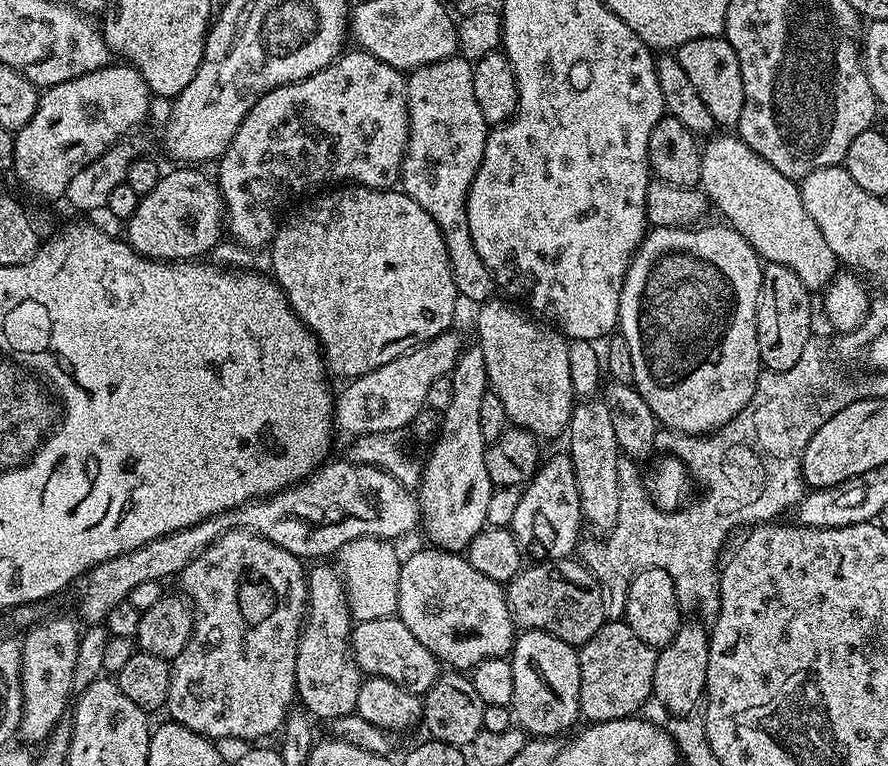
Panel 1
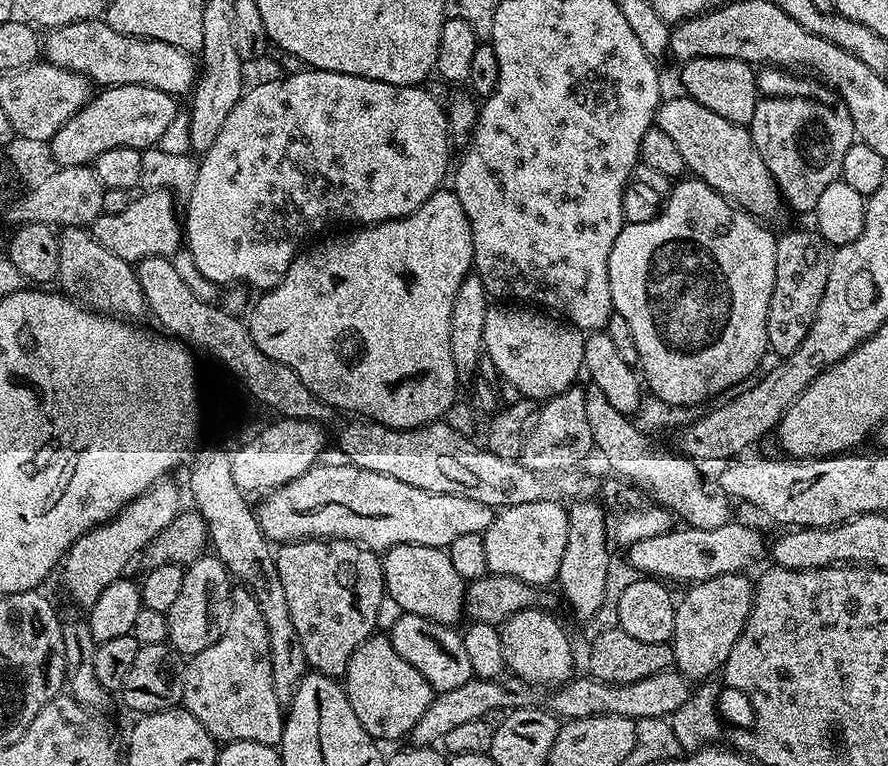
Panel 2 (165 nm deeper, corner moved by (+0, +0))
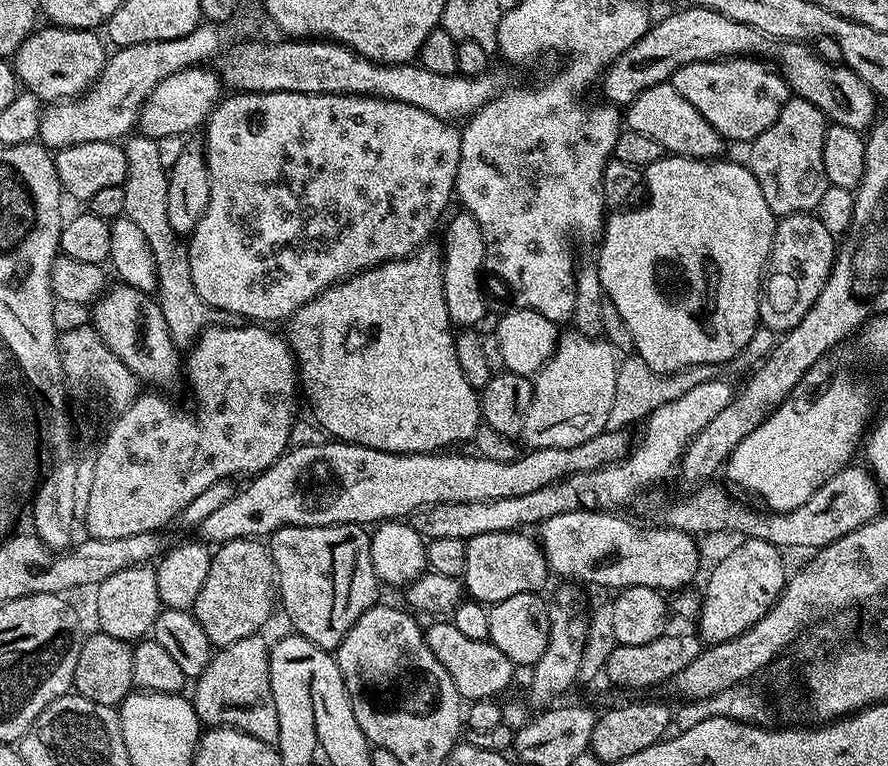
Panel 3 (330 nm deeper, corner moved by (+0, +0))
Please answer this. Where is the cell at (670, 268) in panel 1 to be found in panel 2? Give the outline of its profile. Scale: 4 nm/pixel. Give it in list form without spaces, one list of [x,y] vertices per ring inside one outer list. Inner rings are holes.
[[[684,178],[671,185],[668,199],[663,208],[650,222],[637,224],[625,223],[624,229],[614,238],[614,250],[610,250],[608,277],[610,278],[610,298],[615,312],[622,314],[626,322],[630,322],[630,330],[634,334],[634,343],[638,345],[638,365],[642,373],[643,383],[653,397],[667,404],[691,409],[692,404],[700,404],[735,384],[743,385],[747,376],[755,377],[762,358],[770,350],[766,322],[770,310],[770,294],[774,290],[774,270],[776,269],[777,237],[757,217],[751,216],[743,208],[736,207],[732,201],[718,194],[706,182],[695,178]]]

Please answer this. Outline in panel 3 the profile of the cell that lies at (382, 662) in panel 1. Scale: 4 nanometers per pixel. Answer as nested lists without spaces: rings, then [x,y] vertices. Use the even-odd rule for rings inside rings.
[[[450,622],[432,623],[436,624],[427,625],[424,637],[430,650],[434,650],[434,658],[438,658],[446,674],[450,674],[450,682],[454,682],[461,701],[491,700],[499,697],[499,692],[512,680],[512,660],[506,658],[506,654],[502,654],[502,650],[498,650],[498,646],[494,646],[489,639],[466,638],[466,634],[461,634],[458,626]]]

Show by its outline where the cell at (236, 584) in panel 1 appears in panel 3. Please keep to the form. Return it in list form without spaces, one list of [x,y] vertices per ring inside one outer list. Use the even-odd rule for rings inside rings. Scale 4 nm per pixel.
[[[263,635],[247,636],[230,646],[213,651],[206,670],[202,670],[200,676],[195,677],[196,693],[191,693],[190,699],[196,707],[196,717],[201,725],[208,728],[233,728],[239,732],[250,734],[258,738],[258,742],[266,742],[273,746],[279,745],[278,734],[278,710],[274,706],[274,690],[270,690],[270,651],[269,641],[263,640]]]

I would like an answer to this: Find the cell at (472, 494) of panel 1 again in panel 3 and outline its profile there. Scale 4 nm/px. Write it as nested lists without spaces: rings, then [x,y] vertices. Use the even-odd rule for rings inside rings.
[[[463,210],[448,224],[444,232],[442,255],[444,257],[444,293],[446,294],[446,310],[453,325],[461,329],[475,329],[479,320],[488,312],[488,304],[484,301],[484,292],[480,289],[480,272],[484,267],[484,239],[478,222]]]

